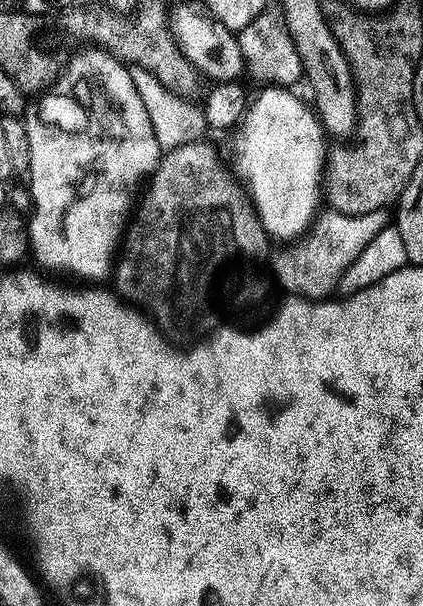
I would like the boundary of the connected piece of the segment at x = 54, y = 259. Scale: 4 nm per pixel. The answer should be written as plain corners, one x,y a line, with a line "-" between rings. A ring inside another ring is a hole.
79,65
70,66
62,74
59,85
44,92
38,98
41,100
34,107
32,104
23,116
27,129
27,145
31,149
27,195
28,198
33,198
33,216
28,216
27,219
28,250
31,252
31,259
33,257
39,266
46,267
49,271
62,271
63,274
74,275
77,279
105,279
108,275
110,278
115,267
115,256
122,246
123,236
131,219
131,212
139,199
139,188
153,175
157,164
161,162
163,150
159,141
156,140
151,117
148,115
148,105
144,103
144,99
137,89
134,89
133,95
129,95
129,91
125,91
125,83
121,83
121,79
125,79
125,83
129,83
129,80
132,79
128,66
123,71
82,71

